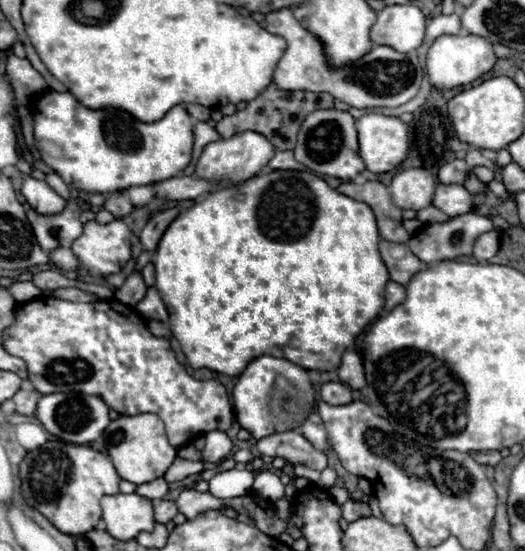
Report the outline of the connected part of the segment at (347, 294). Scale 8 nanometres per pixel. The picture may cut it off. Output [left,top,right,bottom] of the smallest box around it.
[153,170,389,376]

